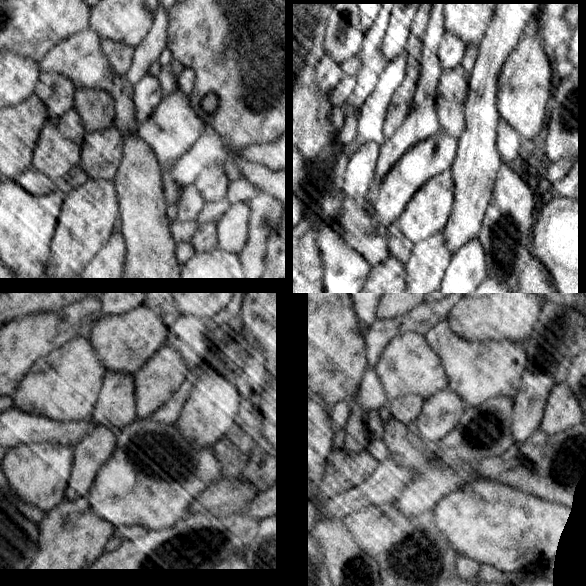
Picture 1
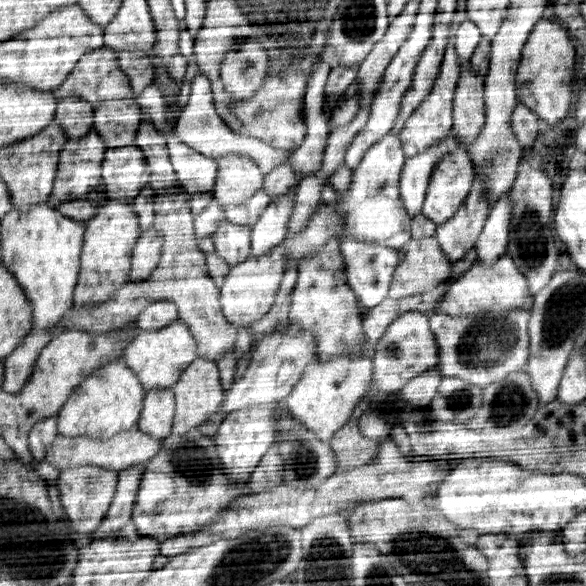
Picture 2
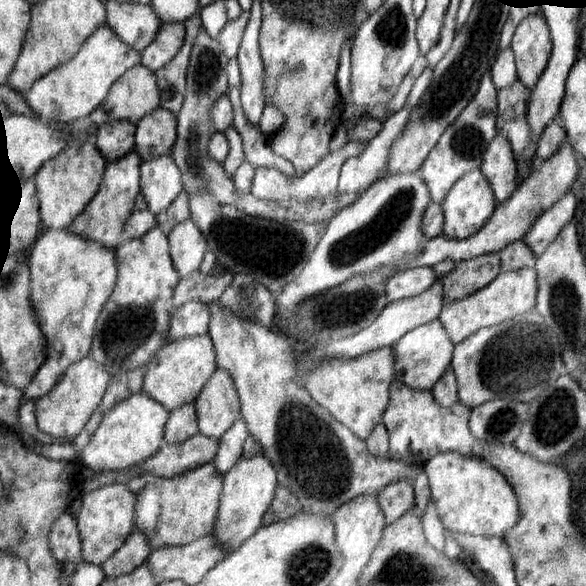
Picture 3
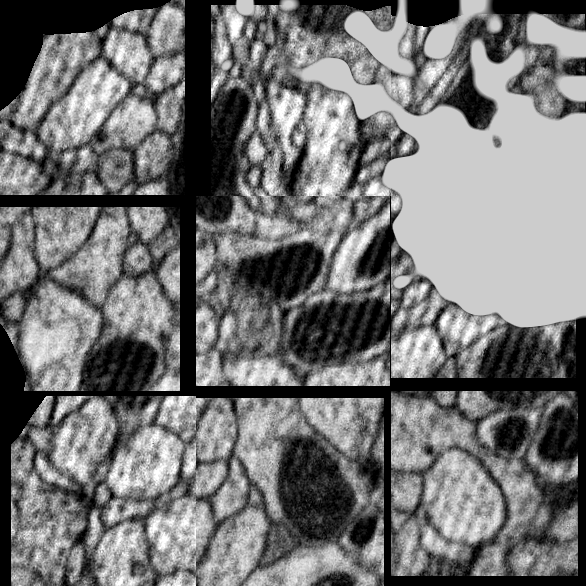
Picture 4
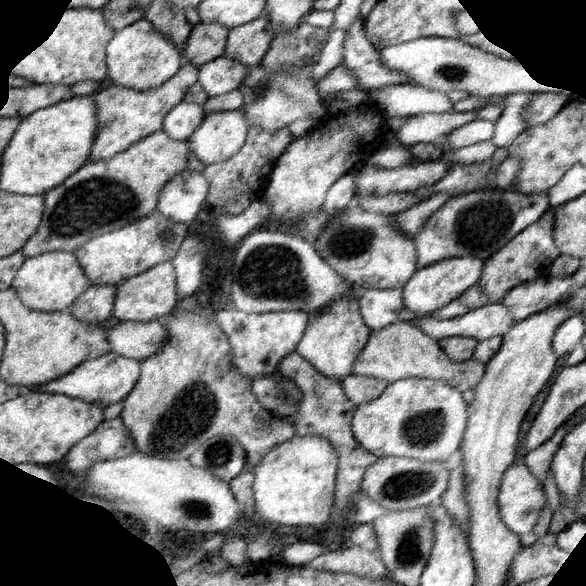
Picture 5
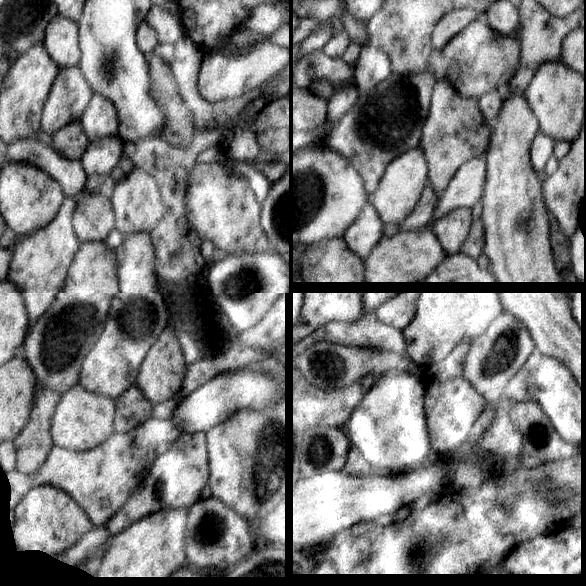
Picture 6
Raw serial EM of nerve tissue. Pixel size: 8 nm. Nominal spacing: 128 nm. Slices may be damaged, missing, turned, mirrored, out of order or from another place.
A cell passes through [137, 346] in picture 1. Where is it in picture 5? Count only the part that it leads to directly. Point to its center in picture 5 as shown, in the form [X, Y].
[112, 260]

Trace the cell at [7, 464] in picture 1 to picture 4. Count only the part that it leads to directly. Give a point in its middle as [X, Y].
[123, 563]

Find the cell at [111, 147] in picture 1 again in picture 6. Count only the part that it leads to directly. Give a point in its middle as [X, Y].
[103, 157]

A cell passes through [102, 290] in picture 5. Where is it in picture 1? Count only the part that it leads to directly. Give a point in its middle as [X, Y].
[117, 407]

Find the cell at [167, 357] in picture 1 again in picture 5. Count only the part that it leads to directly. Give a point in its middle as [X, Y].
[151, 297]

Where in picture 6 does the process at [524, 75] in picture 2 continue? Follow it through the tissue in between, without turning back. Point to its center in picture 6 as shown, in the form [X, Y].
[557, 95]

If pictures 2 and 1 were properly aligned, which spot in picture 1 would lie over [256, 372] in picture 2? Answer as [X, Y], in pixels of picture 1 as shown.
[214, 361]

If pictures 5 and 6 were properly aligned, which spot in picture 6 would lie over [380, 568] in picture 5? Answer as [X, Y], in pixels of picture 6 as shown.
[521, 452]

